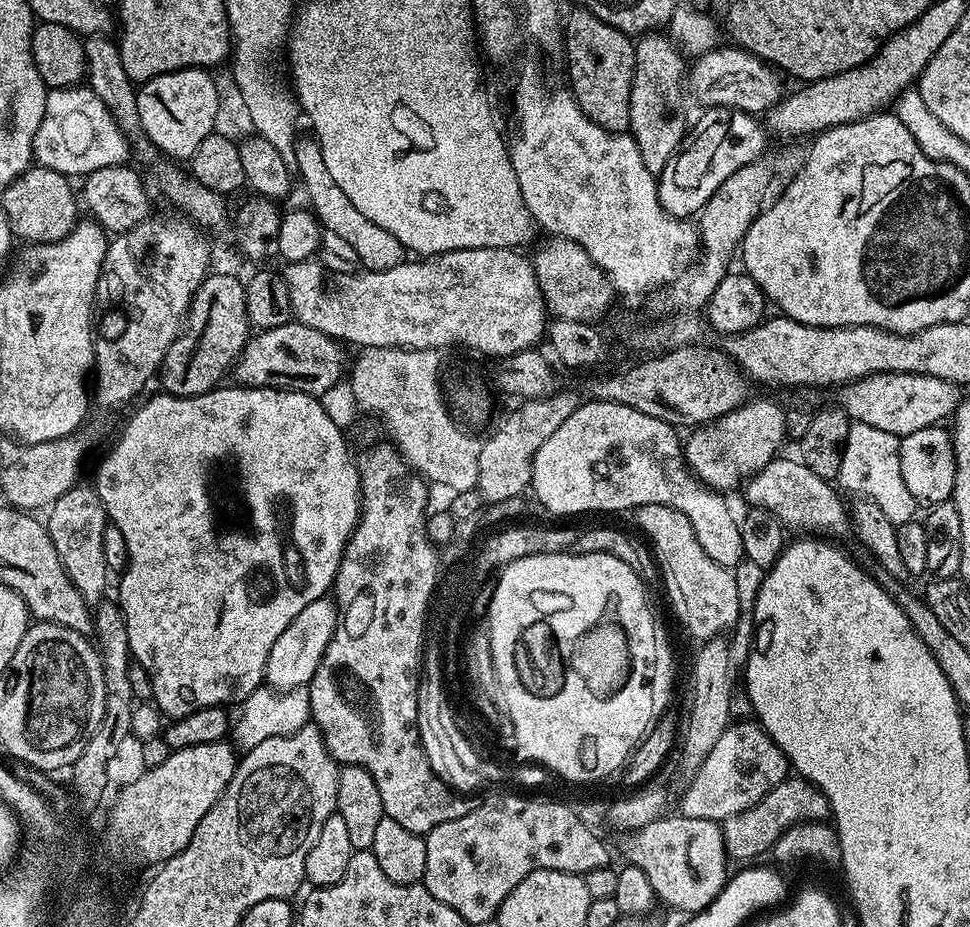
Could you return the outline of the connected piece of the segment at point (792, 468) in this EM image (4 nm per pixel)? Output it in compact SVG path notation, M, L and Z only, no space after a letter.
M775 458L753 473L743 485L744 496L750 502L748 504L752 508L764 508L780 520L789 533L811 534L816 538L831 538L836 542L844 542L847 536L853 535L853 524L849 509L846 504L844 508L840 501L841 493L831 487L833 485L829 481L814 474L799 458Z

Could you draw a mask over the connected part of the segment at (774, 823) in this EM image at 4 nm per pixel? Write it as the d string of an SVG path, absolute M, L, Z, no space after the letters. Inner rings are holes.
M795 774L789 775L770 794L766 794L750 810L742 810L742 814L734 814L722 822L724 829L724 845L729 857L733 861L742 862L759 861L760 855L771 853L772 847L790 830L795 824L804 824L807 820L827 821L830 816L828 799L822 790L818 790L809 780L804 780Z

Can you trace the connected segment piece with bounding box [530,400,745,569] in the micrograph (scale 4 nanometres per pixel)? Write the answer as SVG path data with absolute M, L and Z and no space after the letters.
M588 400L581 403L574 414L558 426L558 430L542 442L532 463L531 495L536 495L541 506L556 516L576 516L579 512L631 513L642 506L670 506L674 510L682 510L682 514L690 518L690 526L694 526L698 542L702 542L702 550L706 550L718 566L735 569L736 563L745 559L737 517L732 517L727 502L723 500L725 497L697 479L689 468L682 436L676 432L679 431L673 425L618 402Z

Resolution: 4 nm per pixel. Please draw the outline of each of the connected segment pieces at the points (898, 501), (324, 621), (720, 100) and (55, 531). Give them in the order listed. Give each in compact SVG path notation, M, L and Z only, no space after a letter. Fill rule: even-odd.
M865 424L851 425L841 454L838 484L845 493L853 492L853 497L874 502L874 506L878 506L894 525L910 522L917 515L914 494L910 494L910 490L906 490L906 482L902 482L899 439L889 432Z
M325 598L310 602L302 614L298 614L282 634L274 646L270 646L270 658L266 658L264 679L271 687L289 692L292 688L304 688L314 678L318 666L324 657L326 646L336 629L338 608L331 599Z
M726 44L697 57L693 64L686 88L702 108L720 107L756 116L771 110L784 96L777 71L742 48Z
M77 486L66 490L62 498L52 503L46 512L46 527L70 582L74 582L78 594L82 594L89 606L95 606L105 599L104 587L110 579L108 567L102 558L102 530L106 530L110 521L95 487L84 487Z

